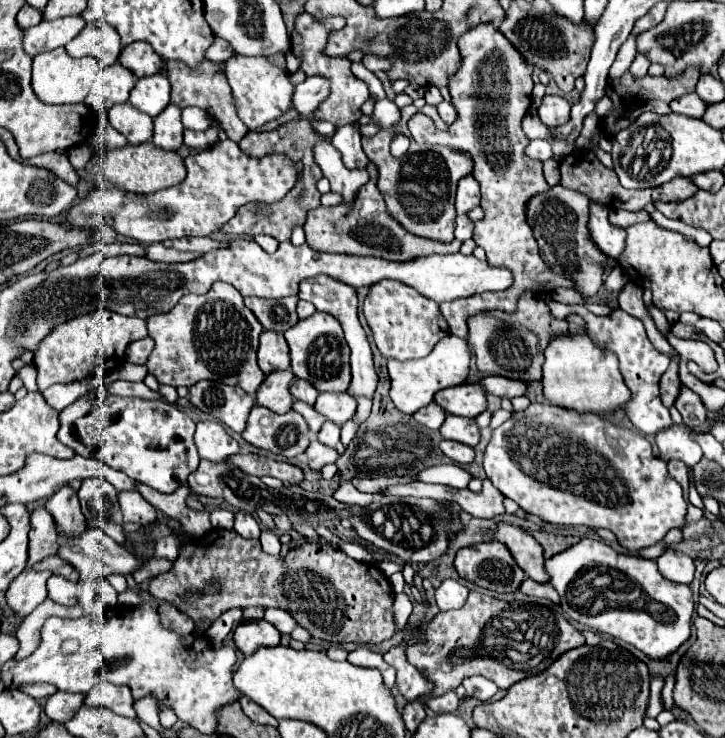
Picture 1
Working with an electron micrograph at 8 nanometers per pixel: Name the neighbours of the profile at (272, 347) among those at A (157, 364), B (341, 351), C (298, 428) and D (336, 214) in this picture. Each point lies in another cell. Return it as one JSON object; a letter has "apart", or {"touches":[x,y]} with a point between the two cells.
{"A":{"touches":[256,354]},"B":{"touches":[288,350]},"C":"apart","D":"apart"}

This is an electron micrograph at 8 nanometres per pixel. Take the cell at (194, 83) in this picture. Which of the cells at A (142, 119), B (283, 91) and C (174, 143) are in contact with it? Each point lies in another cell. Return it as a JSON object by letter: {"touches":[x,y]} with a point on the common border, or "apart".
{"A":"apart","B":{"touches":[233,96]},"C":{"touches":[175,105]}}

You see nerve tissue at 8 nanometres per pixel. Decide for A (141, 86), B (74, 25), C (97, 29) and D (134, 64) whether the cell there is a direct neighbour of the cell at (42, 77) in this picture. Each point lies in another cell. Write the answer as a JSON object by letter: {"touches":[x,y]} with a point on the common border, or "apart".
{"A":"apart","B":{"touches":[48,50]},"C":{"touches":[82,56]},"D":"apart"}

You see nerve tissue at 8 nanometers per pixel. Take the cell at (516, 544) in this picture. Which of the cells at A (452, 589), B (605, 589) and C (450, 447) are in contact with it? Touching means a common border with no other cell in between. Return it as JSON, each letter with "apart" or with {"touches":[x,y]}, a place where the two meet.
{"A":"apart","B":{"touches":[545,570]},"C":"apart"}

